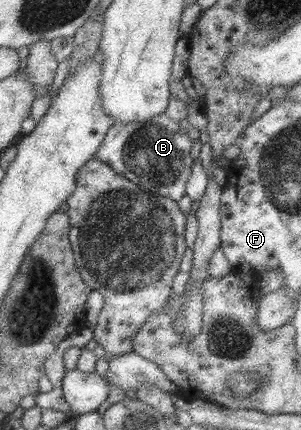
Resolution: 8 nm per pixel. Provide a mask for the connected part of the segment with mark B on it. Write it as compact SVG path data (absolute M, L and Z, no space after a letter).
M163 113L139 122L113 123L97 147L94 158L103 160L109 168L143 190L177 202L185 195L185 183L190 176L191 147L191 140L180 132L178 122Z

